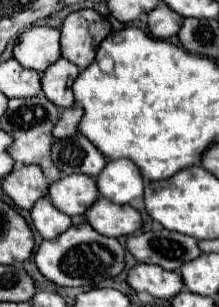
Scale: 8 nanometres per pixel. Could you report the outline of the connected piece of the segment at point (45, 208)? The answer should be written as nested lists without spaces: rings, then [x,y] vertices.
[[[40,197],[36,201],[32,209],[32,221],[44,239],[54,239],[72,225],[70,217],[56,211],[56,207],[52,207],[52,201],[46,197]]]

